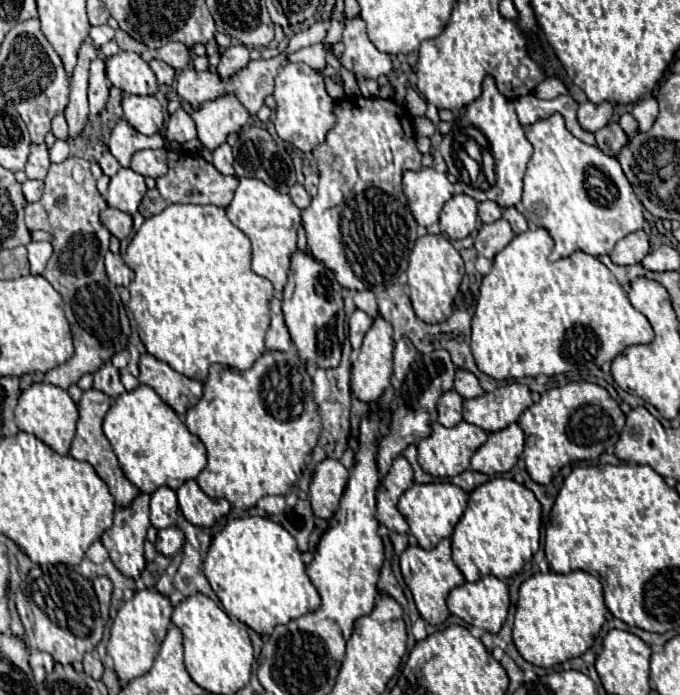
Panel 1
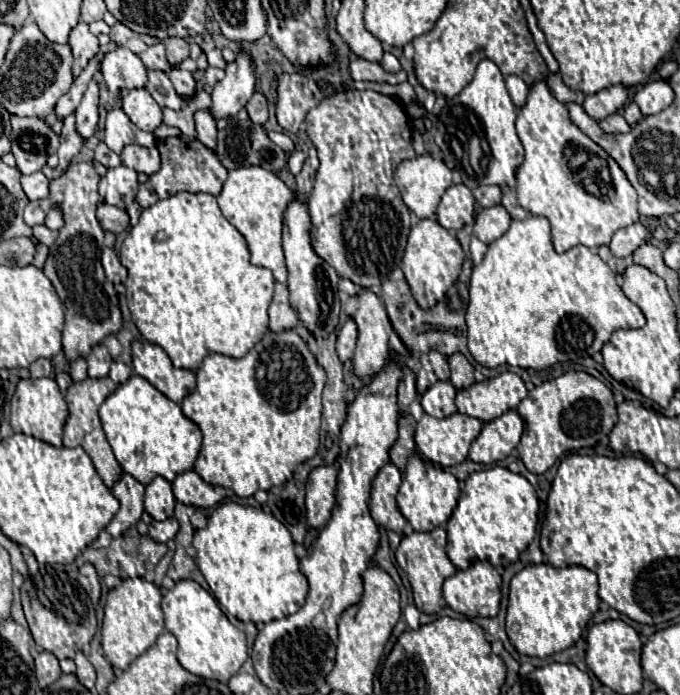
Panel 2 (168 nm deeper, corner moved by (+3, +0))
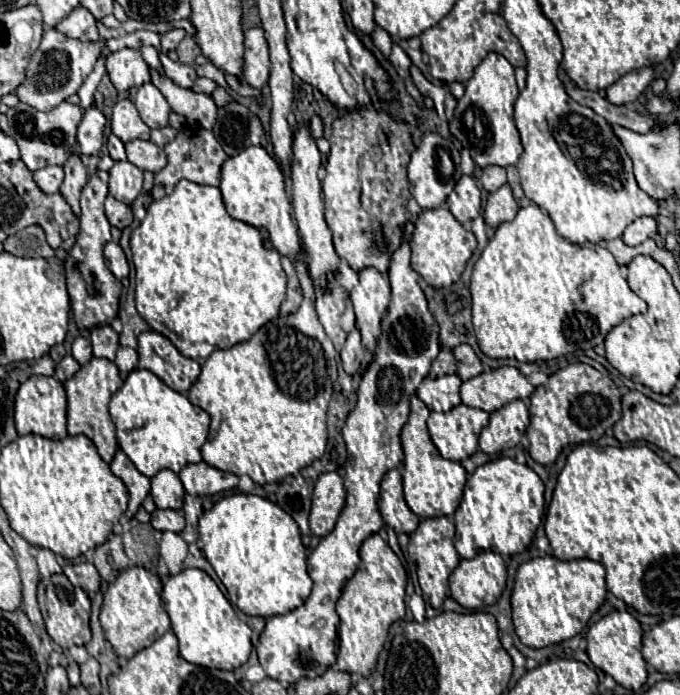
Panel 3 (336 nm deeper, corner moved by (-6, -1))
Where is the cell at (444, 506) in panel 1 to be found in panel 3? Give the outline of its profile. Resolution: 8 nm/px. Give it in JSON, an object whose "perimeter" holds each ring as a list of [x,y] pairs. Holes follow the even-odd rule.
{"perimeter":[[[417,394],[411,396],[411,414],[409,422],[403,428],[401,442],[403,442],[403,452],[405,452],[405,472],[403,472],[403,486],[405,486],[405,502],[411,508],[413,514],[419,518],[439,518],[447,516],[451,518],[463,498],[463,488],[467,480],[467,472],[459,462],[445,460],[435,444],[429,438],[427,432],[427,418],[429,410],[427,406],[417,398]]]}

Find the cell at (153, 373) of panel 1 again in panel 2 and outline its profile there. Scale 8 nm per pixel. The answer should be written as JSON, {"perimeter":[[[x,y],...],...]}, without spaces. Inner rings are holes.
{"perimeter":[[[146,339],[132,343],[134,373],[150,381],[168,399],[180,403],[192,389],[196,389],[196,375],[190,369],[178,369],[160,345]]]}

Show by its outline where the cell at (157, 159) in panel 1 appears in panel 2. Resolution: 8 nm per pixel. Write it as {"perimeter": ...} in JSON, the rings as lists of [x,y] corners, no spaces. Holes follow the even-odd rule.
{"perimeter":[[[126,145],[124,151],[120,153],[120,159],[122,159],[122,165],[144,175],[152,175],[160,169],[160,155],[156,147],[146,149],[140,145]]]}

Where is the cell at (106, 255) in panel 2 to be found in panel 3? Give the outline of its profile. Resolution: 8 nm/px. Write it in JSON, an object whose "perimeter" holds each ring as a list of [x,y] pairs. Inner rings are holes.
{"perimeter":[[[109,242],[105,246],[105,260],[109,264],[109,270],[121,280],[125,276],[129,276],[129,264],[127,264],[127,258],[125,258],[125,252],[121,250],[119,244],[115,242]]]}

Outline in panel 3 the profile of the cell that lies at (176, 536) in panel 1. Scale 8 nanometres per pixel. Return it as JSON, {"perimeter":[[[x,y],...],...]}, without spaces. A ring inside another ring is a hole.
{"perimeter":[[[155,510],[151,514],[151,526],[159,532],[181,532],[185,528],[185,516],[179,510]]]}

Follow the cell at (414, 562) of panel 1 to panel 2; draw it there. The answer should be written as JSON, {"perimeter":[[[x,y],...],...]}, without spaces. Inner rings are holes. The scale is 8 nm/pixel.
{"perimeter":[[[436,527],[432,531],[414,531],[406,537],[402,537],[398,549],[396,549],[396,559],[400,567],[406,571],[408,581],[412,585],[412,595],[414,603],[420,611],[434,615],[440,611],[440,599],[442,599],[442,583],[448,579],[452,573],[456,573],[456,567],[446,555],[446,531],[442,527]]]}

